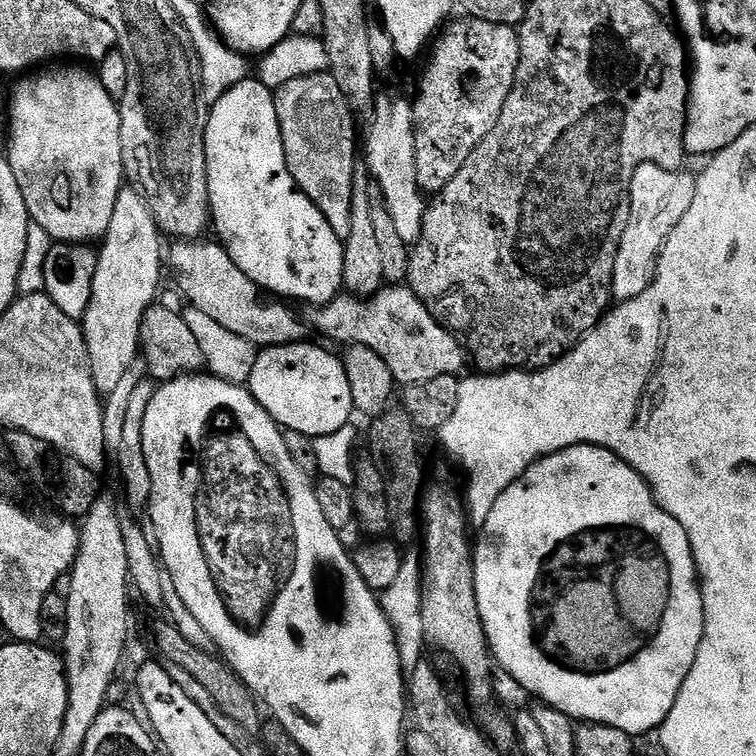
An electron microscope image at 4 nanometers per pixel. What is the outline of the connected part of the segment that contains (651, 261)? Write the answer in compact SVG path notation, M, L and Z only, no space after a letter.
M643 164L638 166L638 170L634 170L634 178L630 182L630 222L626 222L626 234L622 234L618 258L614 258L612 295L617 301L638 298L638 294L642 294L656 281L656 263L660 261L660 251L666 246L670 234L674 234L674 226L678 226L686 210L690 210L690 202L694 202L695 189L696 176L688 173L688 170L671 172L653 164Z

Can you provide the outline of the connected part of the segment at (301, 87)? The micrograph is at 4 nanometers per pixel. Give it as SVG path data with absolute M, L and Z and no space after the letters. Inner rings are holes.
M329 71L293 78L286 86L275 89L274 95L286 166L300 192L322 210L322 218L330 222L330 230L344 240L350 234L354 174L358 170L358 128L356 132L352 121L354 109Z

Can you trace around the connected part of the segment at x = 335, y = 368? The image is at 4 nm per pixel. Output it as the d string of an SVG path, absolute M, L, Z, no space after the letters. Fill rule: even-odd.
M309 342L287 344L277 348L263 349L254 362L254 370L247 382L247 389L261 406L271 414L281 429L313 438L322 434L334 434L334 430L349 427L351 416L354 416L350 382L346 379L343 359L324 348L318 348Z

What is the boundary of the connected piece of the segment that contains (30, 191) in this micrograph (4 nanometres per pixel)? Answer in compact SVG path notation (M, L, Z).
M48 66L43 70L33 71L31 74L24 74L19 77L20 80L12 88L12 101L8 104L8 149L6 149L6 155L8 158L8 164L14 170L14 178L18 178L18 190L22 190L22 198L26 202L26 210L30 220L37 223L38 226L42 226L43 230L46 230L47 234L52 236L53 241L61 244L86 244L91 245L93 242L103 241L104 233L107 232L110 226L110 218L114 218L114 202L118 202L120 197L120 189L125 187L126 177L124 175L124 163L122 162L122 146L120 145L120 106L118 101L114 98L110 98L110 94L106 94L106 86L102 86L99 75L95 71L87 72L87 67L84 66L72 66L76 68L56 68L60 66Z

